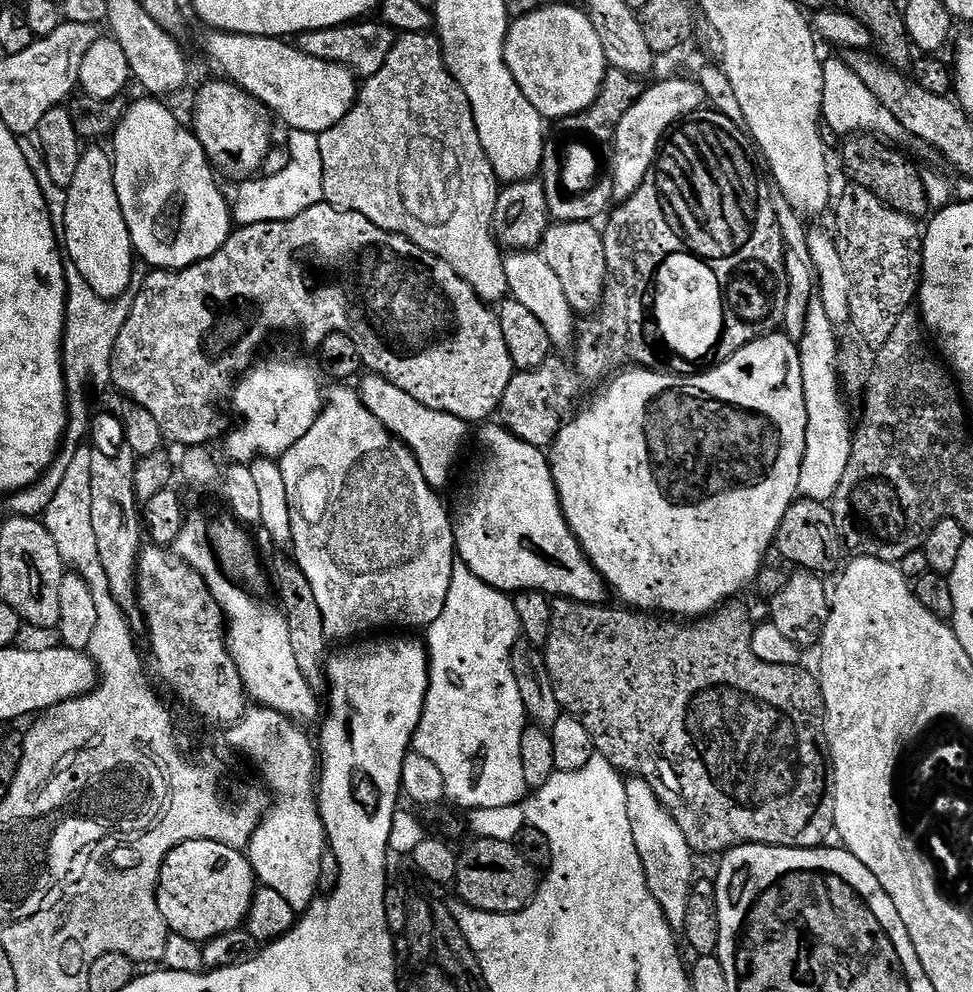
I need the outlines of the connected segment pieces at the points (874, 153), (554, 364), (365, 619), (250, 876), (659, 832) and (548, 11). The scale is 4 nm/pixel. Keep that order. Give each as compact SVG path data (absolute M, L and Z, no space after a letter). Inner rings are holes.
M852 134L843 141L844 164L848 167L848 180L851 183L870 190L870 194L878 194L882 202L886 202L894 210L913 218L927 217L930 205L926 198L926 186L921 169L916 169L902 153L899 147L889 141L871 134Z
M553 354L540 367L536 367L532 371L513 373L510 380L510 386L506 388L503 395L503 401L500 403L498 414L504 427L512 432L516 437L522 438L524 442L541 450L551 447L553 441L556 440L557 434L564 425L573 417L576 406L574 402L578 396L582 382L577 377L575 371L566 363L558 358L559 355Z
M336 386L327 393L324 409L320 416L306 430L306 434L286 454L279 457L278 463L282 470L282 478L286 481L286 498L290 504L290 526L292 527L291 547L296 548L294 559L298 563L302 574L310 578L310 587L314 590L314 598L322 609L322 626L326 626L329 641L348 642L353 638L372 634L375 628L388 627L388 630L412 630L408 628L427 629L429 624L442 614L442 606L446 606L446 594L450 594L450 578L454 570L454 562L458 559L456 554L456 534L454 520L444 509L439 500L437 489L430 487L426 478L422 478L422 470L414 458L414 454L401 440L396 439L370 414L370 410L362 402L359 391L352 386Z
M213 840L182 842L174 850L170 850L170 854L164 859L160 881L156 883L158 910L166 922L169 933L197 942L213 940L227 932L237 931L247 921L250 902L254 898L257 887L255 871L241 849L231 848Z
M625 779L624 793L626 814L630 814L630 830L634 834L634 846L638 846L638 854L642 858L650 894L654 894L658 906L662 906L668 925L674 930L683 929L686 922L686 902L690 898L690 890L694 883L693 850L686 842L686 834L682 834L682 826L674 822L666 805L657 798L645 780Z
M560 2L525 16L517 16L509 23L504 61L510 74L514 74L514 82L518 82L522 94L526 94L530 106L534 106L534 110L538 110L538 114L548 122L563 121L564 117L573 116L590 107L594 98L598 98L598 90L610 67L602 50L602 38L598 38L598 30L594 30L587 11L583 7L575 8L572 4Z

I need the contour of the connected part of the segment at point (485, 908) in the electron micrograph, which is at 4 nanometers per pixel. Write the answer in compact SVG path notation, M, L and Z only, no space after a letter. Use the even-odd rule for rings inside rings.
M473 839L473 844L465 852L457 855L458 870L454 889L460 895L460 904L477 908L479 912L503 914L521 912L536 897L538 872L532 863L518 851L515 843L507 844L507 839Z

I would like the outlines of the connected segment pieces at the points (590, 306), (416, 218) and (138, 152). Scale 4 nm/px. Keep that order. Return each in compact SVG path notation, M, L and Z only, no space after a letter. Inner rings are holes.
M592 222L553 223L546 230L544 240L538 249L540 255L546 258L546 263L550 266L550 270L554 270L554 274L558 274L558 282L562 282L562 291L566 294L566 299L569 300L572 311L577 314L583 314L583 312L595 313L604 297L606 274L608 273L606 246L604 245L603 231L596 227L597 225Z
M405 32L397 35L396 45L390 50L390 58L378 70L378 74L367 77L359 89L356 102L351 110L330 130L319 133L322 152L322 170L324 171L324 200L334 205L341 212L357 212L362 214L374 226L387 232L404 236L414 242L422 250L442 258L458 274L458 278L471 286L474 294L489 306L499 305L500 301L509 295L506 282L506 266L504 265L505 253L496 243L496 233L492 231L494 222L494 206L500 197L501 185L496 179L494 170L490 166L490 158L486 158L486 150L482 150L482 138L478 138L478 126L474 122L474 110L470 110L470 98L466 98L466 90L462 90L459 82L452 77L444 61L444 48L435 35L427 32Z
M144 98L148 100L140 100L137 104L130 103L127 105L126 111L117 126L114 135L111 137L111 151L114 153L114 186L118 190L118 202L122 202L122 218L126 218L126 226L130 230L130 238L132 239L132 251L141 261L144 260L152 270L175 270L177 268L189 268L198 262L202 262L206 258L210 258L214 253L223 246L229 236L234 231L234 221L232 218L232 210L230 207L229 197L224 197L222 189L216 185L218 181L217 173L211 164L208 163L208 156L202 150L202 146L198 142L195 131L186 129L180 125L180 120L171 112L170 109L156 98Z

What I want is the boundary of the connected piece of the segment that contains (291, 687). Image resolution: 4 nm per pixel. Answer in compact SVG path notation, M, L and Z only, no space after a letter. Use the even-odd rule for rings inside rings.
M181 533L170 546L177 557L185 560L206 581L211 590L211 596L225 618L225 640L231 660L238 668L245 692L261 707L266 707L282 713L299 724L307 724L319 719L318 696L310 690L306 678L299 669L298 662L291 650L289 626L283 611L275 605L266 606L248 597L248 591L243 585L234 584L224 570L211 545L205 541L196 542L188 547L188 534Z

